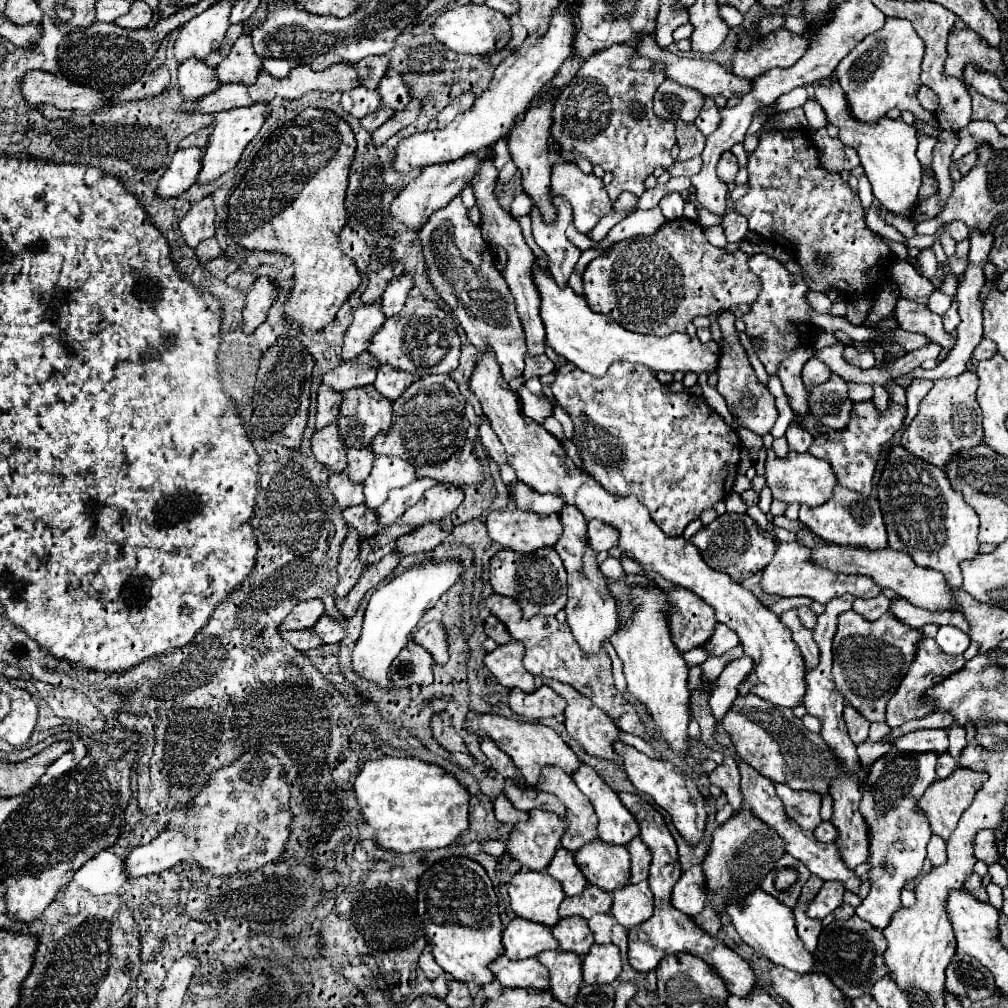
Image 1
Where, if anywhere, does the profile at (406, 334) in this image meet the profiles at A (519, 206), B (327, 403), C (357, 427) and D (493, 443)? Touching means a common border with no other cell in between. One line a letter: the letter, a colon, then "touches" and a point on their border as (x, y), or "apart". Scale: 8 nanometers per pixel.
A: apart
B: apart
C: apart
D: apart

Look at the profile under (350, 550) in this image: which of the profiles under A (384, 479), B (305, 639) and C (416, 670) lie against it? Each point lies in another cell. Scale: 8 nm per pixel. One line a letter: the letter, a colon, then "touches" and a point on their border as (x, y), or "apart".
A: apart
B: apart
C: apart

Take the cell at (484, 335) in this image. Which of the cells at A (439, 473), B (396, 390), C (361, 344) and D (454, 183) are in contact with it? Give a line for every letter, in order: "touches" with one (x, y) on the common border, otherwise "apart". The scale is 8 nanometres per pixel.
A: apart
B: apart
C: apart
D: touches (443, 207)

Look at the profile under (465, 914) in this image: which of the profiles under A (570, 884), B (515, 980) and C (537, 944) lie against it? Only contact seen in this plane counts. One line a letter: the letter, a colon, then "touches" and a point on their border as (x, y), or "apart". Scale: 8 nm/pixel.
A: apart
B: touches (490, 962)
C: touches (501, 940)

